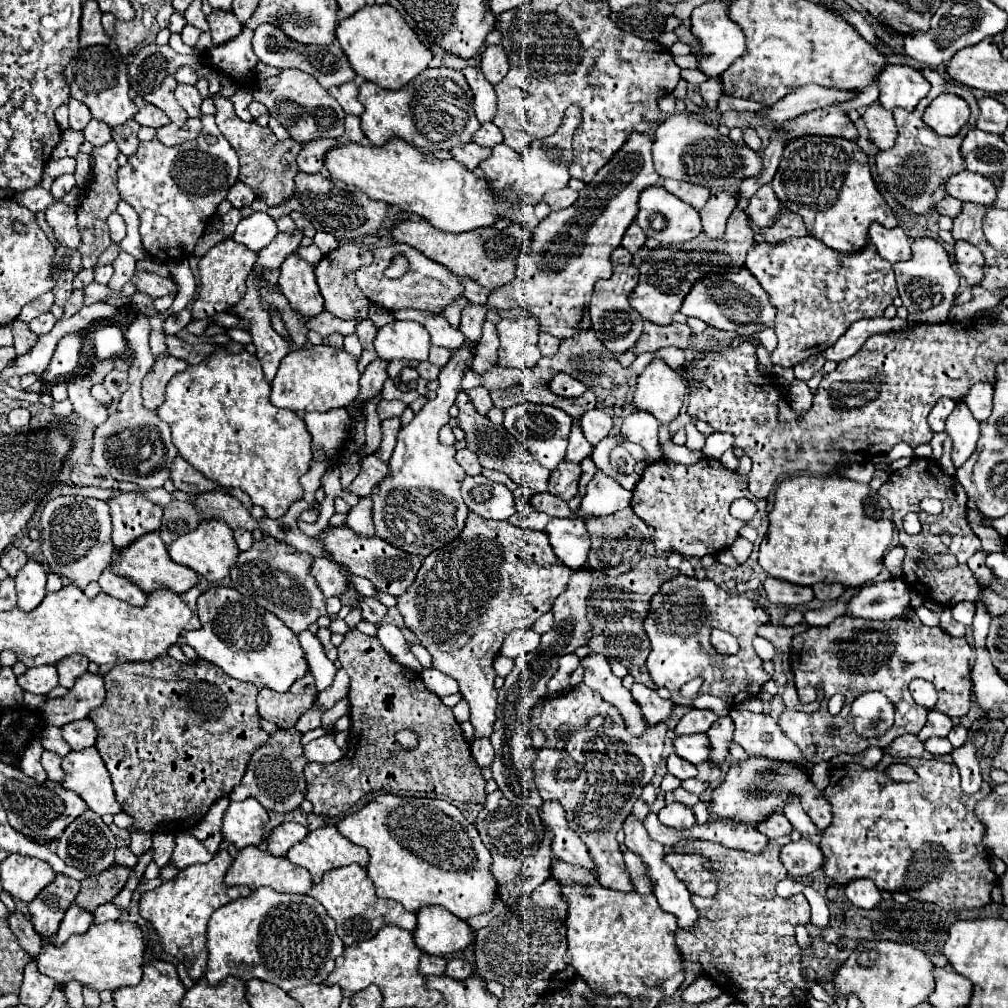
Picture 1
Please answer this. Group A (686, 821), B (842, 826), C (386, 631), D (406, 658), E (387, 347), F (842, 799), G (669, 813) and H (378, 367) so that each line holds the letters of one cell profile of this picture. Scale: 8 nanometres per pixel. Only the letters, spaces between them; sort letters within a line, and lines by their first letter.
A G
B F
C D
E
H

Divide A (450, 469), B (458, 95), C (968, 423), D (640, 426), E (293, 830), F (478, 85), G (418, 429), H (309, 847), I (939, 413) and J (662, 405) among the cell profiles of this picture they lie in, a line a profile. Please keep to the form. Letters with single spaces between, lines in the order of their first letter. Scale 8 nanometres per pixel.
A G
B
C
D
E
F
H
I
J

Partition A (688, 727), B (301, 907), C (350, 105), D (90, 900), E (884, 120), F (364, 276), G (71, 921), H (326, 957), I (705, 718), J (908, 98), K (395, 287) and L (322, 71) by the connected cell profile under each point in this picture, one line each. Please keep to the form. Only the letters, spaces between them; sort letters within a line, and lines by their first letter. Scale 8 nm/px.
A I
B H
C
D
E
F K
G
J
L

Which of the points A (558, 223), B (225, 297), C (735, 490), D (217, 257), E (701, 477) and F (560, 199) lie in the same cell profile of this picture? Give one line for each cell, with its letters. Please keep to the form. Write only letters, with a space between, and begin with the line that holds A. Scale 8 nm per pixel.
A
B D
C E
F

